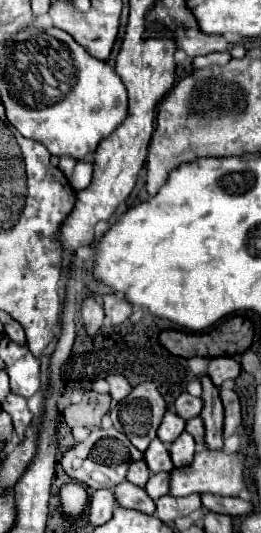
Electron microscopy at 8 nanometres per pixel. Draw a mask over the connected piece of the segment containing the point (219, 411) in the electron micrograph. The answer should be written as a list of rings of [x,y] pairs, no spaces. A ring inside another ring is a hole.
[[[202,376],[200,378],[204,394],[204,408],[202,408],[202,420],[206,426],[206,444],[210,450],[218,450],[222,448],[222,430],[224,430],[224,404],[220,398],[218,388],[214,388],[214,382],[210,380],[210,376]]]

